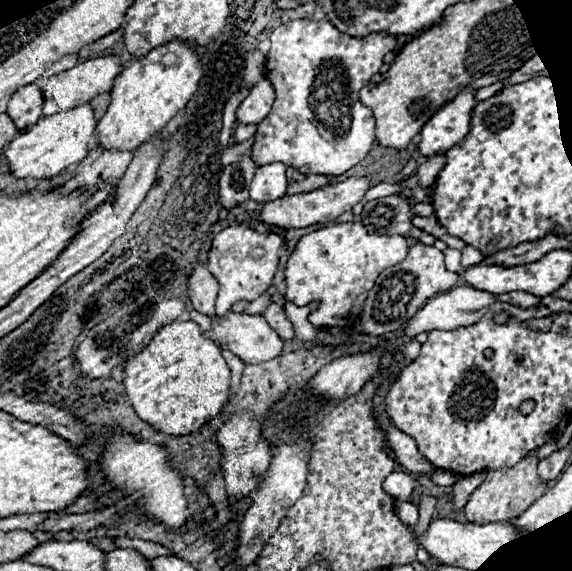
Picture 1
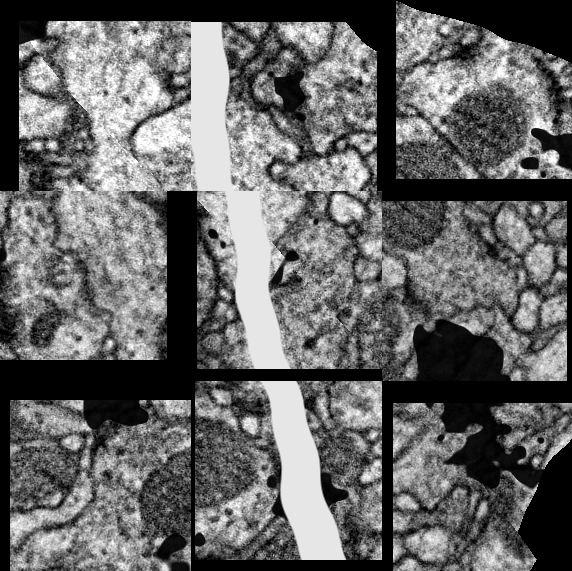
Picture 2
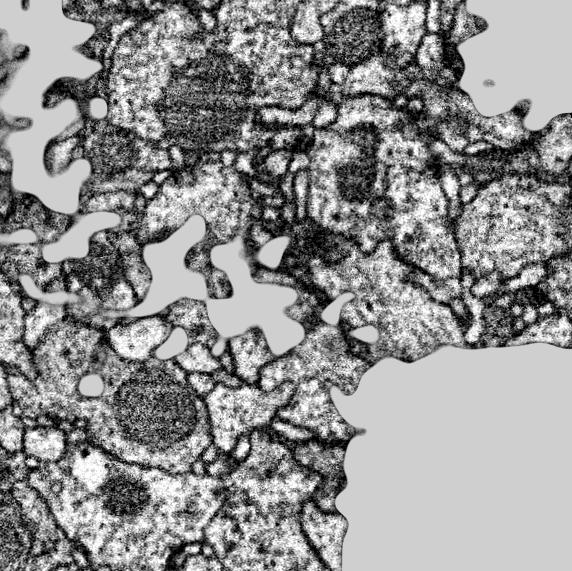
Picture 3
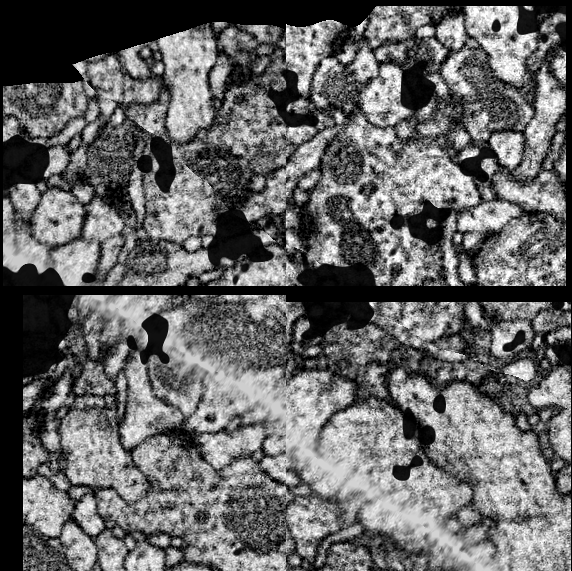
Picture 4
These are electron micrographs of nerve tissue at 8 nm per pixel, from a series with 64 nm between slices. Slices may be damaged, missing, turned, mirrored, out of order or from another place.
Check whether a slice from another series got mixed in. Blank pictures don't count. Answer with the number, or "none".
1

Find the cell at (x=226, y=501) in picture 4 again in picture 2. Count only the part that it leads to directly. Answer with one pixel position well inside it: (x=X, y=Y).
(x=406, y=208)

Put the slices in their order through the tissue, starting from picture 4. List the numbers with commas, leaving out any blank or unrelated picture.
4, 3, 2

